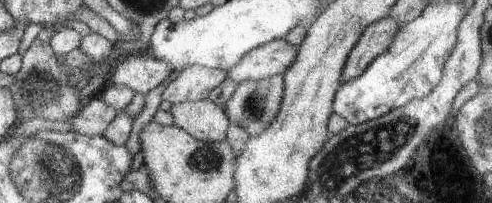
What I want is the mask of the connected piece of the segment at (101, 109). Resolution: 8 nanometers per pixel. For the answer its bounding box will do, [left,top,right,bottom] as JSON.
[70,96,117,136]

